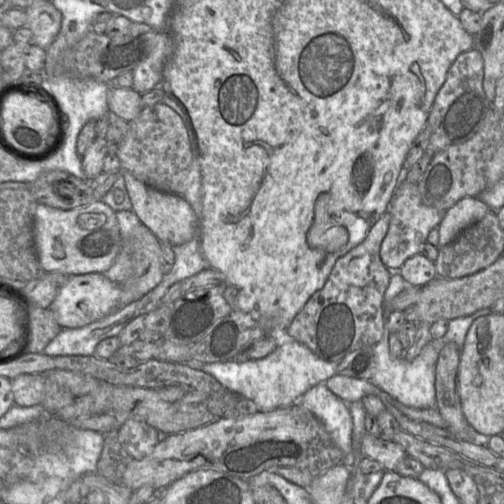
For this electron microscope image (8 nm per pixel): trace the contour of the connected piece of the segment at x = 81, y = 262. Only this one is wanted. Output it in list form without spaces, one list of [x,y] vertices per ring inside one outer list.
[[[101,201],[71,210],[38,204],[35,211],[34,240],[45,273],[82,275],[104,273],[118,256],[122,236],[116,212]]]

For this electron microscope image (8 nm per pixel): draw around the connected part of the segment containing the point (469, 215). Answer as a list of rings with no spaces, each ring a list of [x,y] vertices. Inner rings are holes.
[[[464,197],[449,208],[439,224],[437,248],[451,243],[465,228],[481,220],[490,208],[478,197]]]

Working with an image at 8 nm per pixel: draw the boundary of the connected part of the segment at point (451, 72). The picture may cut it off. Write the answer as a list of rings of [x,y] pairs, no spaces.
[[[471,49],[461,53],[448,70],[446,80],[438,91],[428,116],[430,131],[428,149],[437,153],[451,145],[469,140],[483,125],[492,102],[483,89],[484,61],[481,53]]]

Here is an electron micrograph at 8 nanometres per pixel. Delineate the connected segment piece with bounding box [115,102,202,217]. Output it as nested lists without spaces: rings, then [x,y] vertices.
[[[162,102],[143,107],[140,114],[129,121],[128,131],[117,146],[121,170],[131,173],[146,185],[166,192],[177,193],[193,208],[198,217],[202,214],[202,175],[188,129],[180,115]]]

